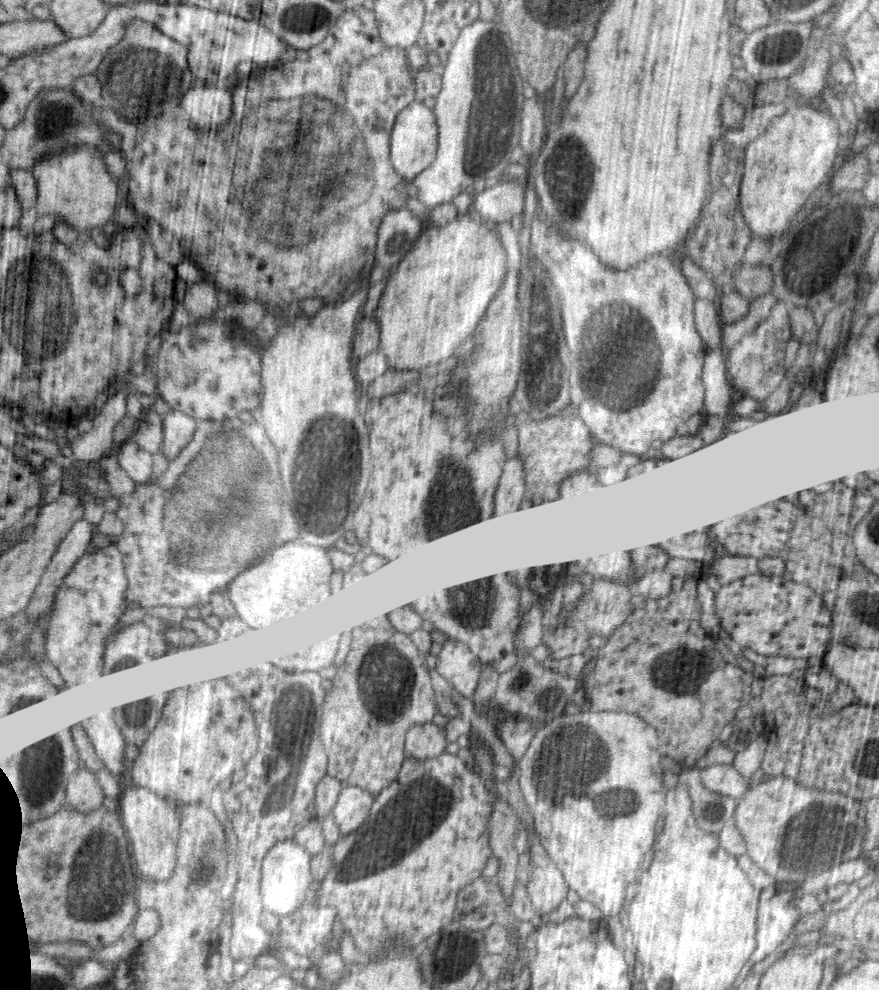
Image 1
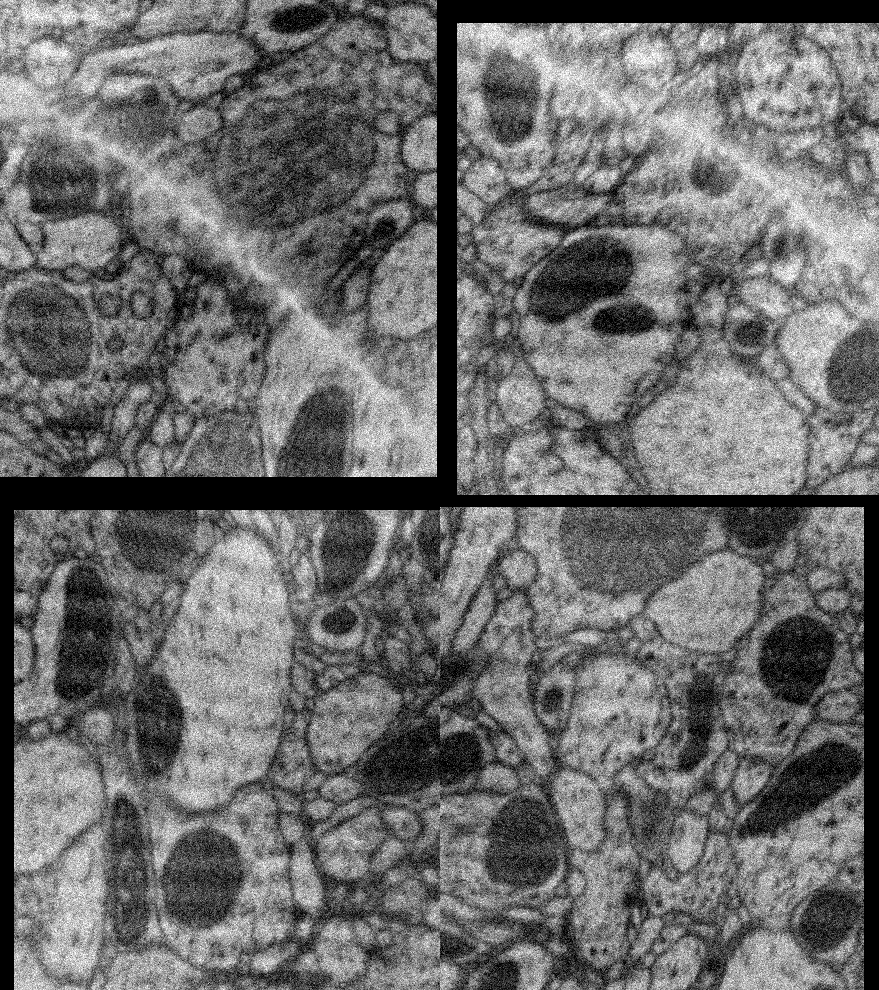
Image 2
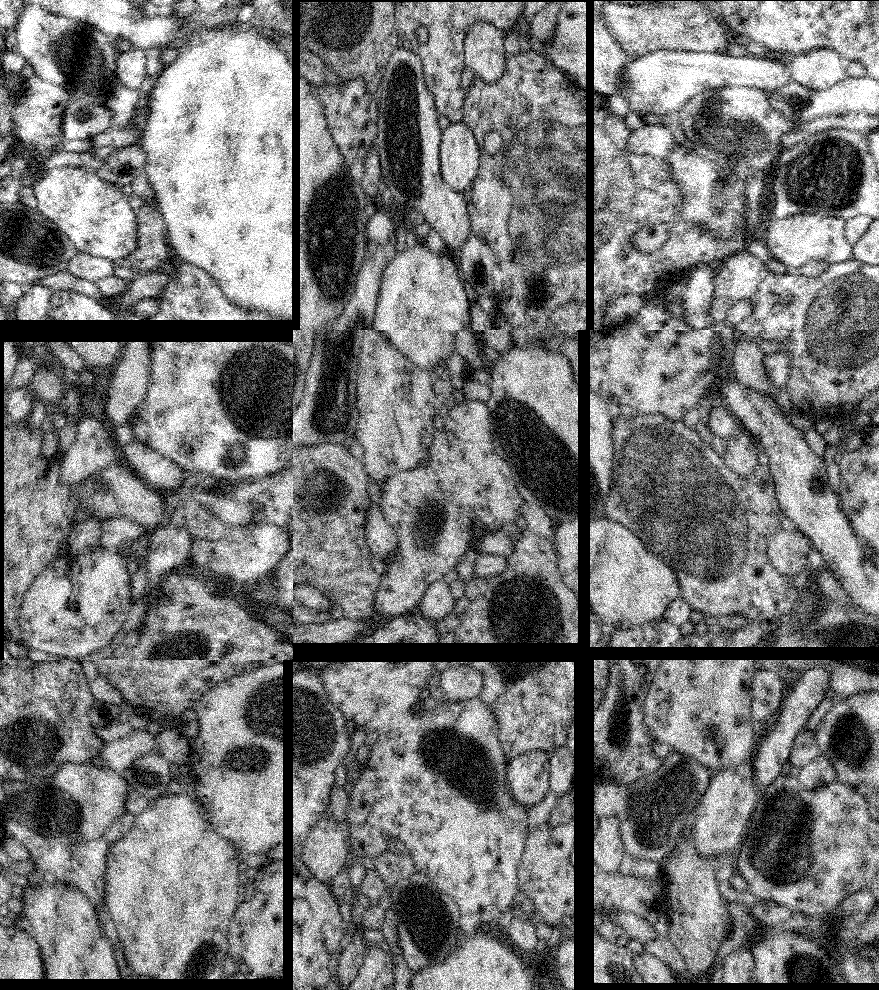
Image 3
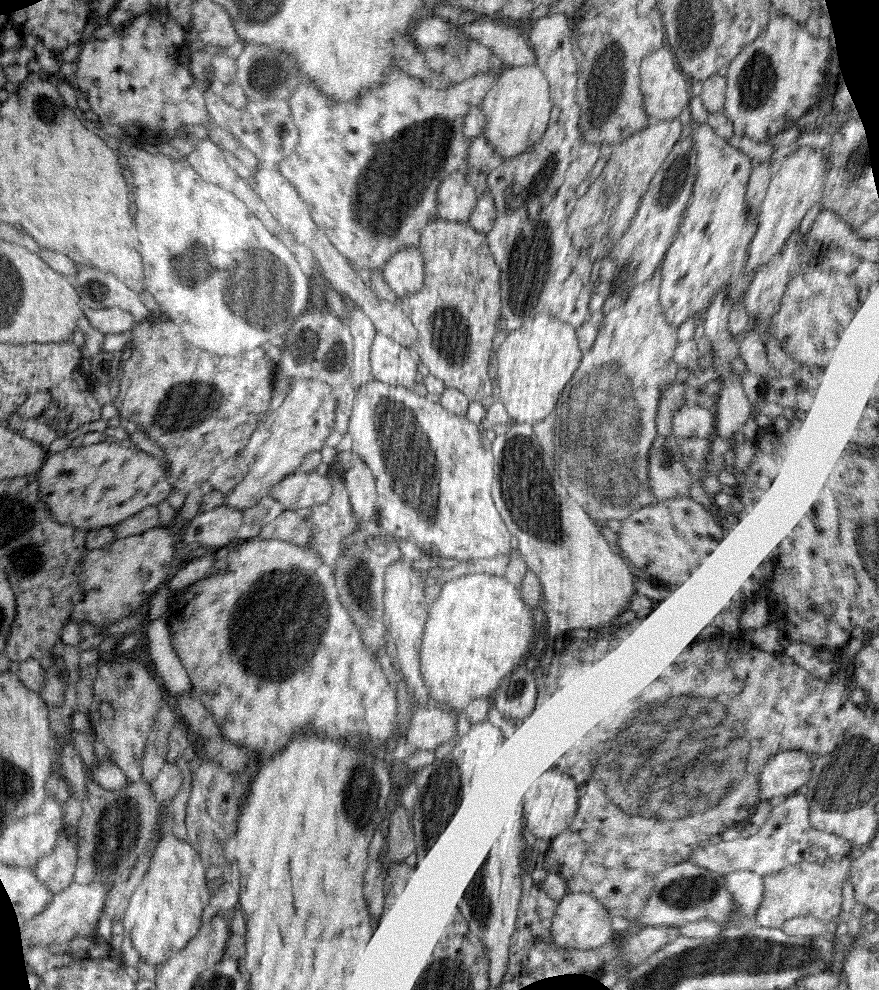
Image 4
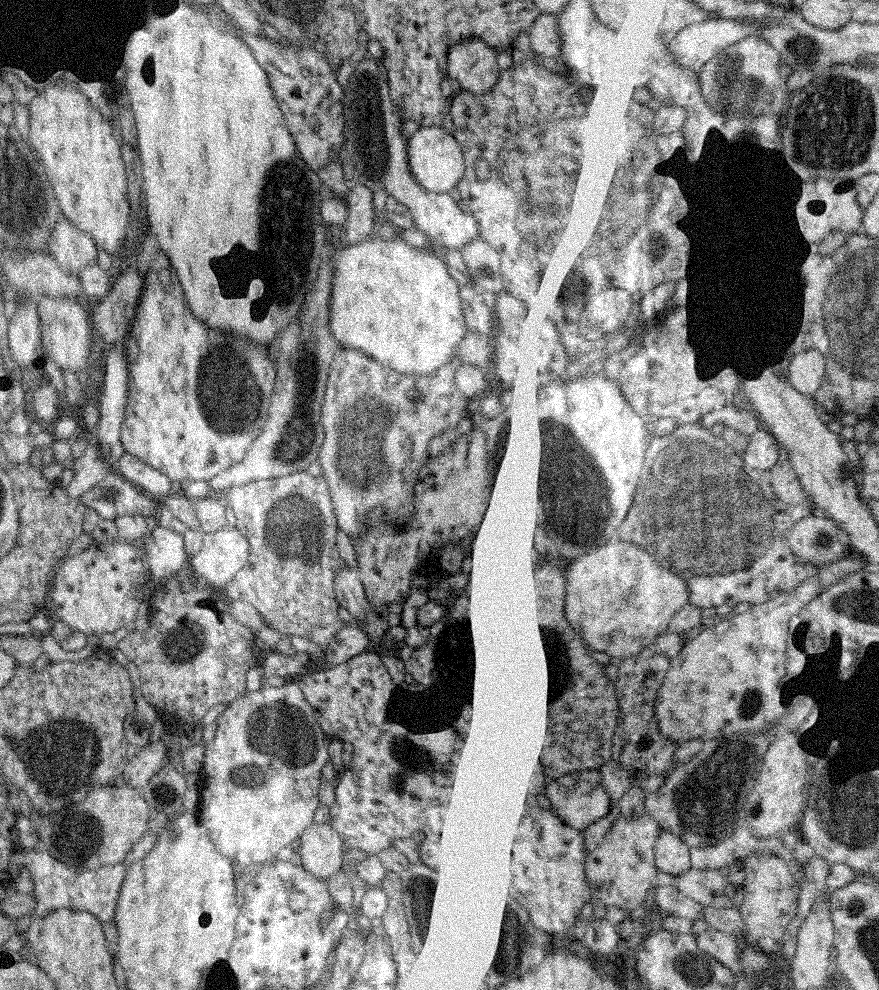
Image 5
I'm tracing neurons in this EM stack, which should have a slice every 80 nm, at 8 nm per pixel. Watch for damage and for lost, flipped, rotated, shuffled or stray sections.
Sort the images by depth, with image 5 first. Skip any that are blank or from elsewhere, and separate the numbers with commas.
5, 3, 2, 1, 4

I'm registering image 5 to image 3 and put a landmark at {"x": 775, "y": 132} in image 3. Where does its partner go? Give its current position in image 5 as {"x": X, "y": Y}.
{"x": 785, "y": 79}

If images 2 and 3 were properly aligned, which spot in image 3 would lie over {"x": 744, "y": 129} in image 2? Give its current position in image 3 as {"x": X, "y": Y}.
{"x": 123, "y": 643}

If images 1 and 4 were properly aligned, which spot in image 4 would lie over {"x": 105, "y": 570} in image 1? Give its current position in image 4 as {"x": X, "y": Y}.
{"x": 688, "y": 287}

